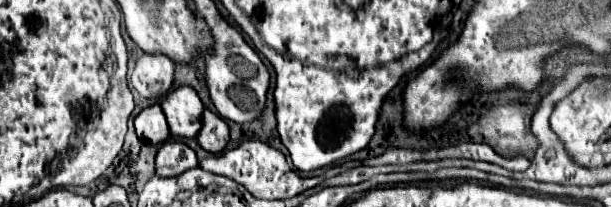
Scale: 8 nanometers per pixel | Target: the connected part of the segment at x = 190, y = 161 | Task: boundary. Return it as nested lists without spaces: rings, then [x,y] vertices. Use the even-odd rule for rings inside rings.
[[[165,141],[157,151],[157,175],[175,177],[191,167],[197,167],[197,155],[183,141]]]

